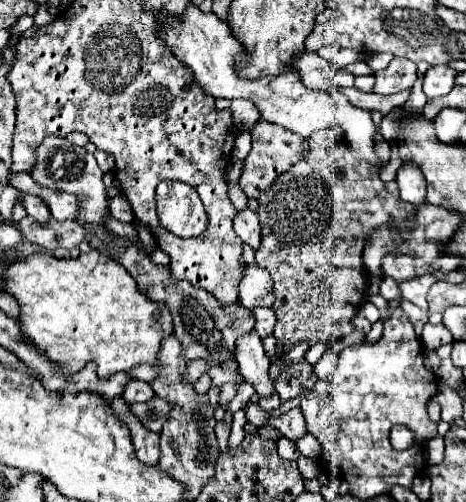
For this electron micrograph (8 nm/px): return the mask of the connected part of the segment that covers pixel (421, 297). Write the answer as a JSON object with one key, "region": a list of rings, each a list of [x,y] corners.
{"region":[[[422,275],[410,281],[402,281],[400,289],[402,289],[402,299],[408,299],[410,303],[418,305],[420,309],[428,309],[428,291],[430,287],[436,283],[438,279],[434,275]]]}

